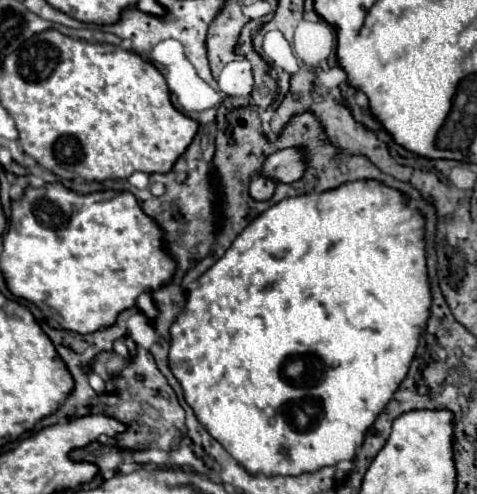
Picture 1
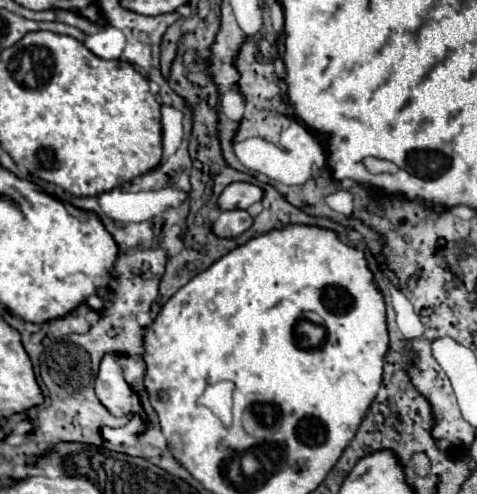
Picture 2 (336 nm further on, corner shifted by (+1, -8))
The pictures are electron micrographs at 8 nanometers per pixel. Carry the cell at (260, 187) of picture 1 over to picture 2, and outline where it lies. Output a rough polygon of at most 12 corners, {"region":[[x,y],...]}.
{"region":[[246,210],[220,212],[212,224],[218,238],[236,238],[252,226]]}

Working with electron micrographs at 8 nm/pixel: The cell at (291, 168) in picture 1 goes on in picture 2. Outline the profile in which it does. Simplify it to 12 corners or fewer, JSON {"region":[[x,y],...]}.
{"region":[[234,182],[218,198],[220,210],[246,210],[262,190]]}

